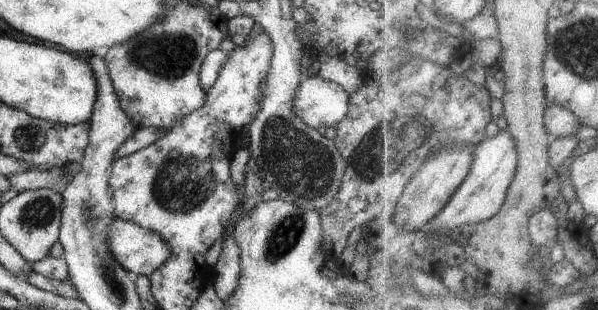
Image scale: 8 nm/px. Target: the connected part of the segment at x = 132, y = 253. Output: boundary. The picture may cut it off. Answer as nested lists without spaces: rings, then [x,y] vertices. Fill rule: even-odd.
[[[113,219],[107,237],[117,263],[134,277],[150,277],[173,255],[163,237],[125,219]]]

